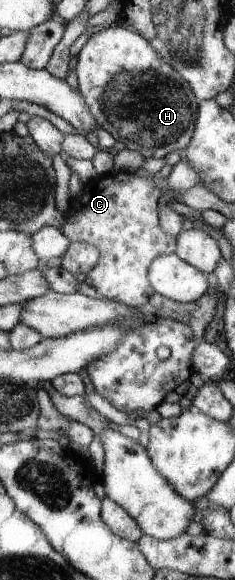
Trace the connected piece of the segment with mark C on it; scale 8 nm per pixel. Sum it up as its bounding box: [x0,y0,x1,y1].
[60,172,177,309]

